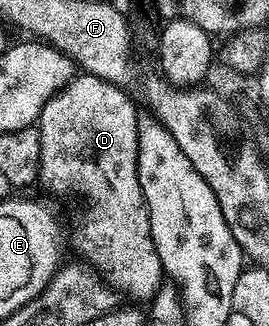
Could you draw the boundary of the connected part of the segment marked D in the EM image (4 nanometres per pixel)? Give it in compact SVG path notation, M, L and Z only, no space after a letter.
M79 74L45 105L37 121L41 138L39 180L45 187L68 196L73 207L83 208L83 217L71 232L71 244L79 255L76 257L94 268L116 293L124 292L131 300L149 302L164 287L165 273L153 246L145 194L137 178L139 112L123 90L120 85L110 84L107 80Z

